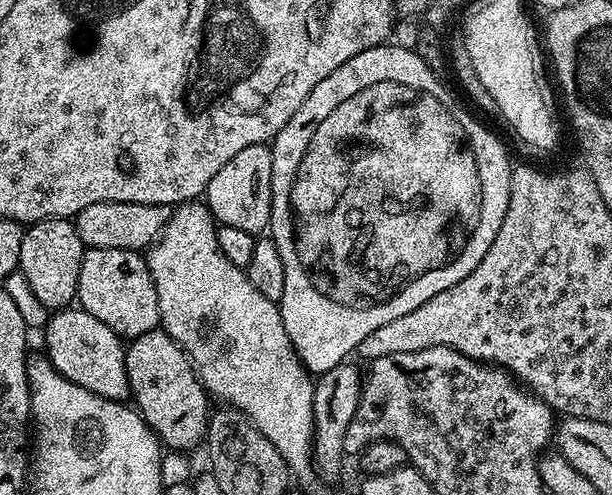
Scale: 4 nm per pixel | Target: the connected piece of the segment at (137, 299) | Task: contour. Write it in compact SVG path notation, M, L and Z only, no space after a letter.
M86 249L80 263L80 279L78 280L77 304L88 315L96 315L100 323L112 327L117 337L133 339L148 331L159 328L160 307L156 287L152 283L152 275L146 266L146 258L141 252L132 249Z

